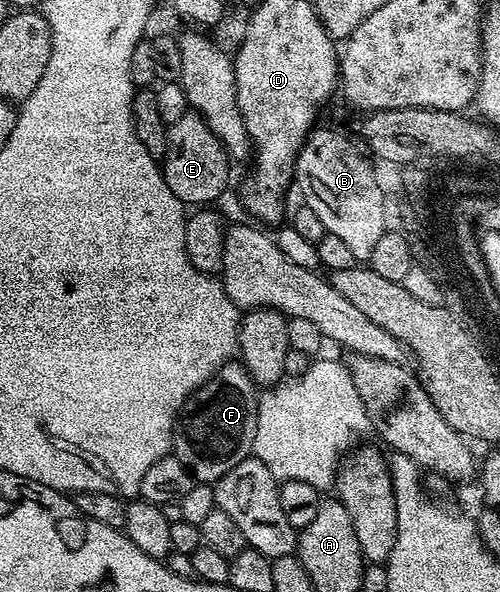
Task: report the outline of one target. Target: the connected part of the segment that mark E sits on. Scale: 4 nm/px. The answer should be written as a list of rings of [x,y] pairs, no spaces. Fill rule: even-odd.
[[[188,112],[180,120],[169,123],[166,131],[166,156],[160,162],[162,175],[184,204],[214,204],[230,182],[232,159],[220,139],[210,131],[202,115]]]

